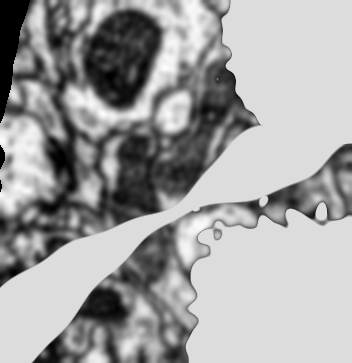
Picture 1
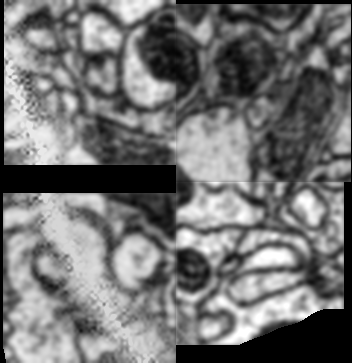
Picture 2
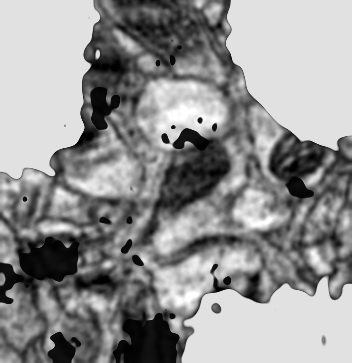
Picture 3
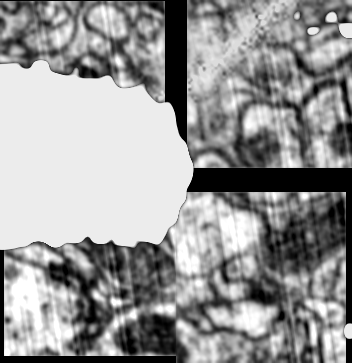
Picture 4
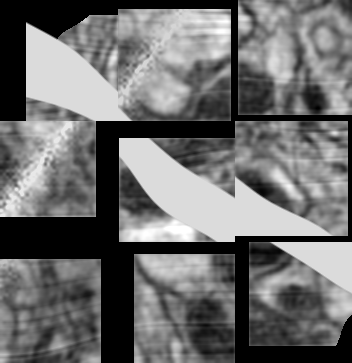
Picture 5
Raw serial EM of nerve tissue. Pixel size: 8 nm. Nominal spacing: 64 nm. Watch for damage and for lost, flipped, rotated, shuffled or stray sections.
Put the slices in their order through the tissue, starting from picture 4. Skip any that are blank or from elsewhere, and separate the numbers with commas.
4, 1, 5, 2, 3

